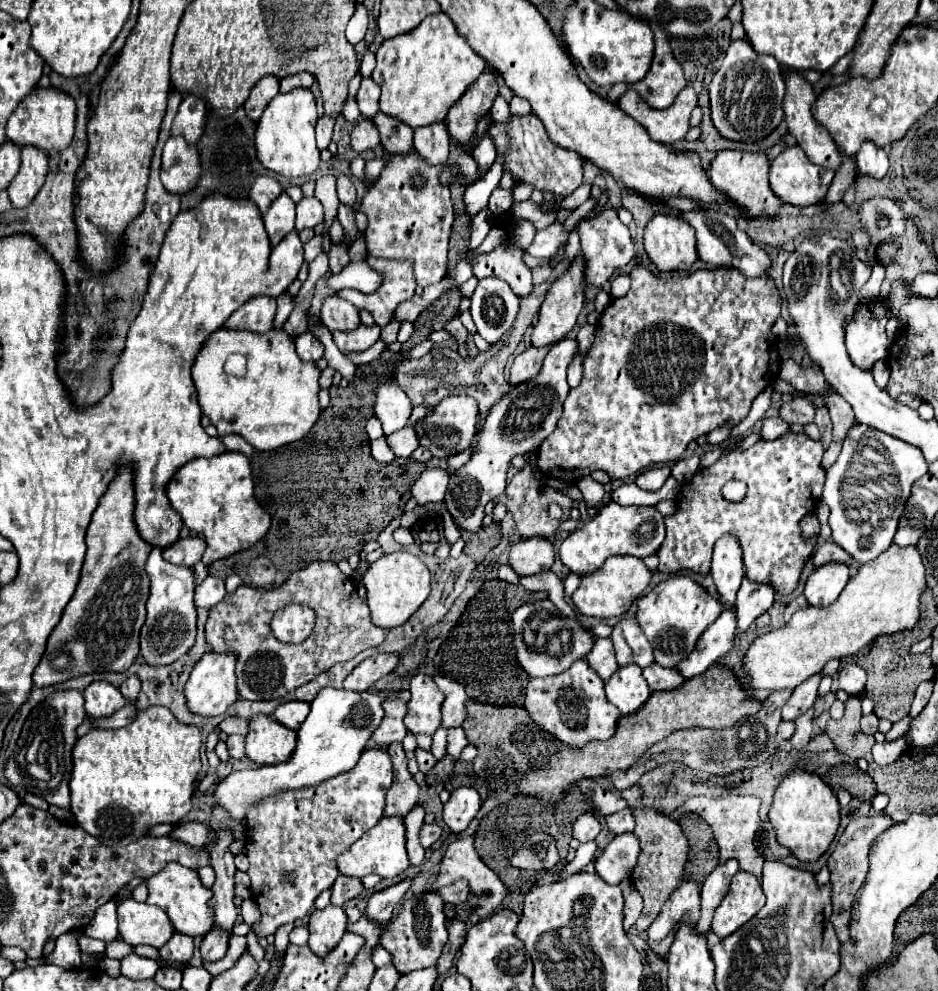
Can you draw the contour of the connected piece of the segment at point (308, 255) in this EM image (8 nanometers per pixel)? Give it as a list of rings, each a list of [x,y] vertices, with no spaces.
[[[316,233],[306,245],[304,245],[304,259],[310,263],[322,253],[322,243],[324,243],[324,233]]]

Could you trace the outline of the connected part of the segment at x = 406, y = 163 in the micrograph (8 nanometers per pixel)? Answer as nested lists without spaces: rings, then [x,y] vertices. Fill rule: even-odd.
[[[416,149],[410,153],[388,155],[380,177],[368,187],[360,201],[360,211],[368,217],[364,231],[368,253],[378,259],[402,259],[412,263],[418,287],[440,283],[446,277],[448,237],[454,221],[450,187],[440,183],[440,173],[446,165],[428,165]],[[422,175],[424,185],[414,187],[412,177]]]

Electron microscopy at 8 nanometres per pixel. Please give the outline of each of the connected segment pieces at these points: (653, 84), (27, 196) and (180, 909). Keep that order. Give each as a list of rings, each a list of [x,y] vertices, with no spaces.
[[[654,29],[654,37],[656,37],[656,49],[654,49],[654,59],[648,75],[642,81],[632,85],[628,83],[614,85],[610,89],[610,95],[606,97],[608,101],[616,101],[622,93],[626,93],[628,89],[634,89],[634,91],[640,91],[640,97],[650,107],[666,109],[668,105],[672,105],[676,95],[686,87],[682,67],[672,57],[668,37],[664,37],[660,29]]]
[[[24,145],[20,171],[8,187],[12,207],[26,207],[44,185],[46,173],[48,173],[48,155],[42,149]]]
[[[172,861],[160,873],[148,877],[146,887],[148,887],[146,903],[162,907],[164,913],[170,917],[176,931],[180,931],[184,935],[192,935],[192,937],[194,935],[204,937],[208,933],[208,925],[212,923],[212,911],[208,909],[212,891],[206,889],[204,885],[200,885],[200,877],[196,871]]]

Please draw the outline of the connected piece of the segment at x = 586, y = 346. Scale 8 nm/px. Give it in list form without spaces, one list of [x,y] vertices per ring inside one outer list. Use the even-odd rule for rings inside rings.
[[[590,324],[583,326],[579,331],[579,351],[586,357],[595,337],[596,327]]]

